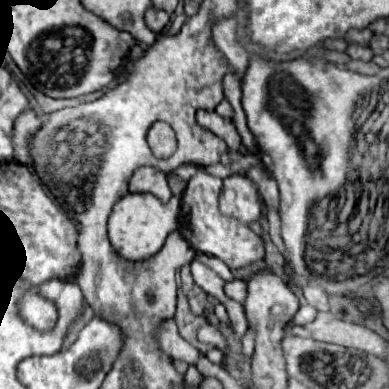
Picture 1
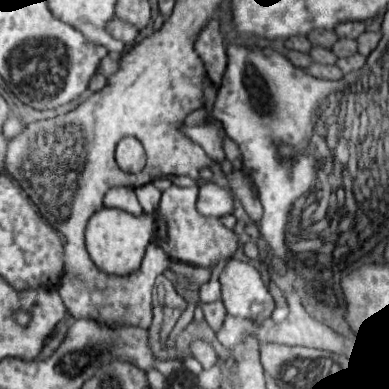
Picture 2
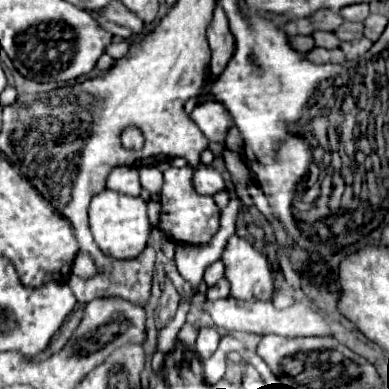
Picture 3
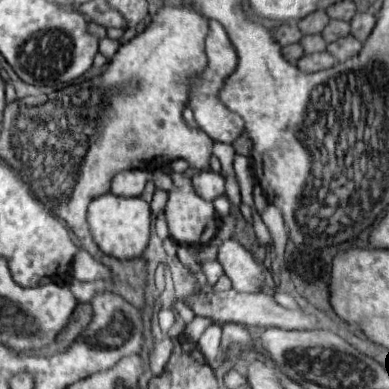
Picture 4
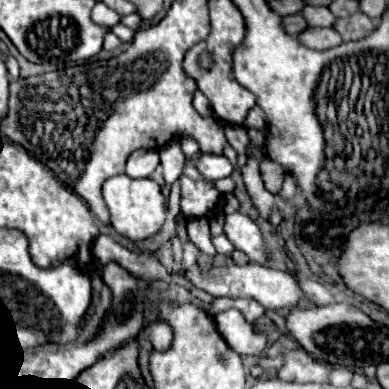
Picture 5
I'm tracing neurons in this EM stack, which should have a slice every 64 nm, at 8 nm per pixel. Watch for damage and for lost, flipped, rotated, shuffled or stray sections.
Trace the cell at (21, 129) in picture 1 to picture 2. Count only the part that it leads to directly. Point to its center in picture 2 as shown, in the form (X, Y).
(14, 126)

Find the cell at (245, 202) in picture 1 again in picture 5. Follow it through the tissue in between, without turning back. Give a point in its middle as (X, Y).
(215, 167)

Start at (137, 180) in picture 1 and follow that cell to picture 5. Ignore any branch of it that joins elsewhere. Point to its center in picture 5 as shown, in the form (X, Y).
(141, 164)

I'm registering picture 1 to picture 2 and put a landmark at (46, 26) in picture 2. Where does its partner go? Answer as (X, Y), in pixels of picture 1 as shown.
(71, 19)

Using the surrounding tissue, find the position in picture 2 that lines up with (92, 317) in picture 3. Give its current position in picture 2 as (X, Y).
(84, 331)

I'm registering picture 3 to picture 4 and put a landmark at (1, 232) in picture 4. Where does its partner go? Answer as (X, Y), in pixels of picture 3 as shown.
(9, 227)

